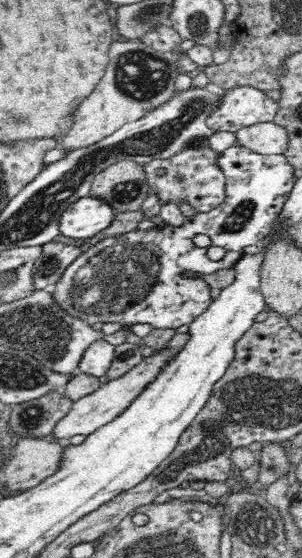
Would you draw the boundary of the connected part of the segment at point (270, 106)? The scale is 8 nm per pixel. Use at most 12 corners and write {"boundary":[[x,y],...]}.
{"boundary":[[227,90],[205,120],[214,132],[236,133],[273,121],[279,103],[266,90]]}

